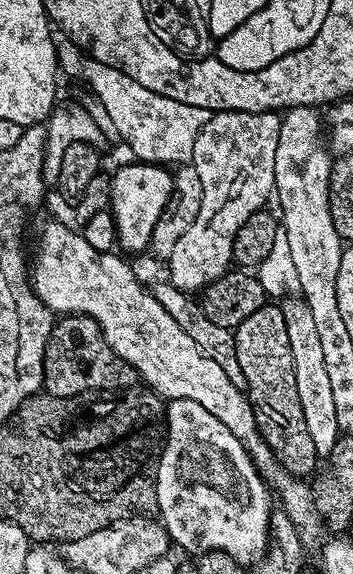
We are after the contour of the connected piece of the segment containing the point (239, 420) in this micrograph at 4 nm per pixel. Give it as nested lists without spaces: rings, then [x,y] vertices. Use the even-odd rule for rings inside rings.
[[[52,220],[41,230],[36,253],[30,256],[32,291],[54,314],[94,318],[114,354],[130,362],[137,377],[153,392],[168,400],[198,402],[198,406],[210,410],[210,414],[214,414],[214,418],[218,418],[218,422],[222,422],[222,426],[242,442],[256,471],[274,493],[279,507],[290,518],[304,544],[311,546],[326,532],[312,501],[311,487],[301,477],[291,476],[260,436],[245,389],[234,386],[234,382],[226,378],[226,370],[222,370],[214,358],[207,356],[198,342],[194,342],[194,338],[190,338],[190,334],[186,334],[186,330],[166,314],[149,289],[147,292],[140,285],[135,270],[123,260],[125,257],[116,255],[115,251],[94,250],[77,229],[75,232]]]

